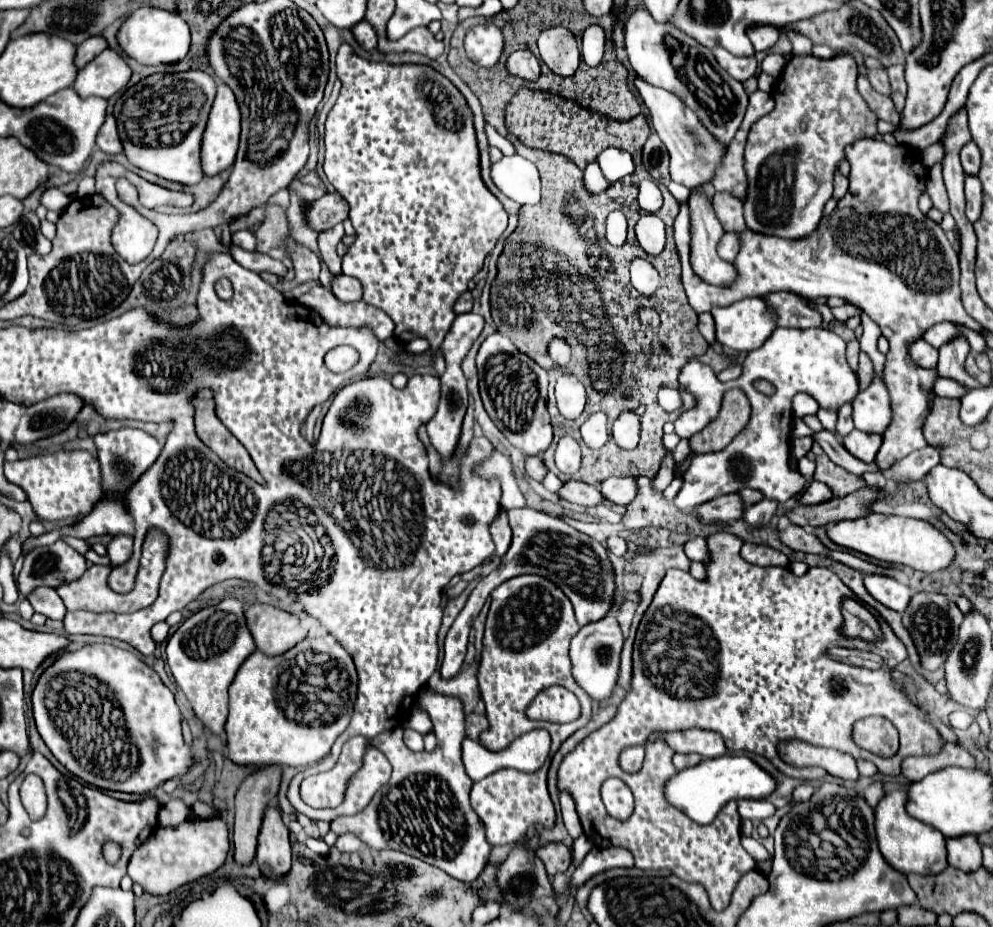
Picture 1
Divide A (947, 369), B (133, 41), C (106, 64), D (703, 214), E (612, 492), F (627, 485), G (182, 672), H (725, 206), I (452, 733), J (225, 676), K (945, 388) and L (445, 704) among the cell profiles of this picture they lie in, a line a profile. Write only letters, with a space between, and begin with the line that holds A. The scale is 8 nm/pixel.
A
B
C
D
E F
G J
H
I L
K

